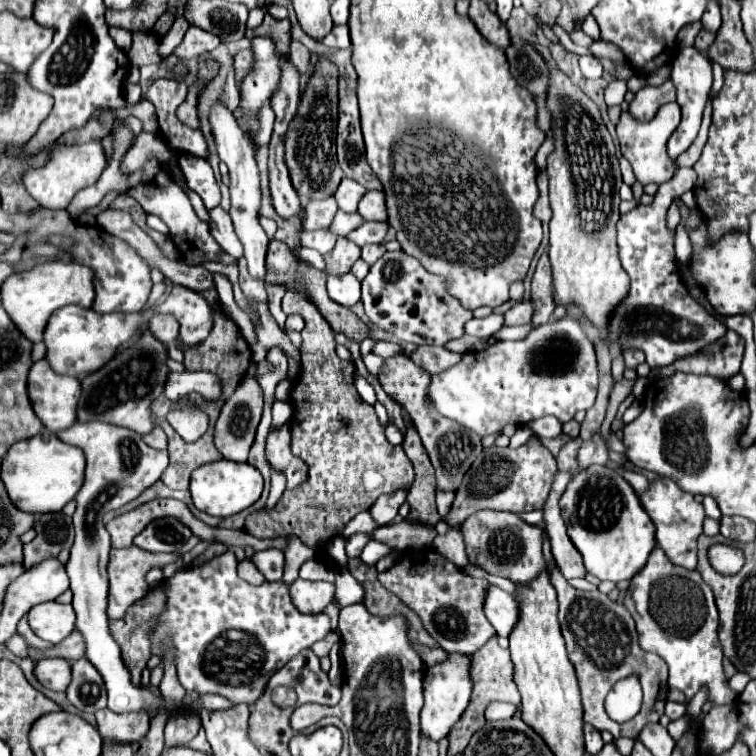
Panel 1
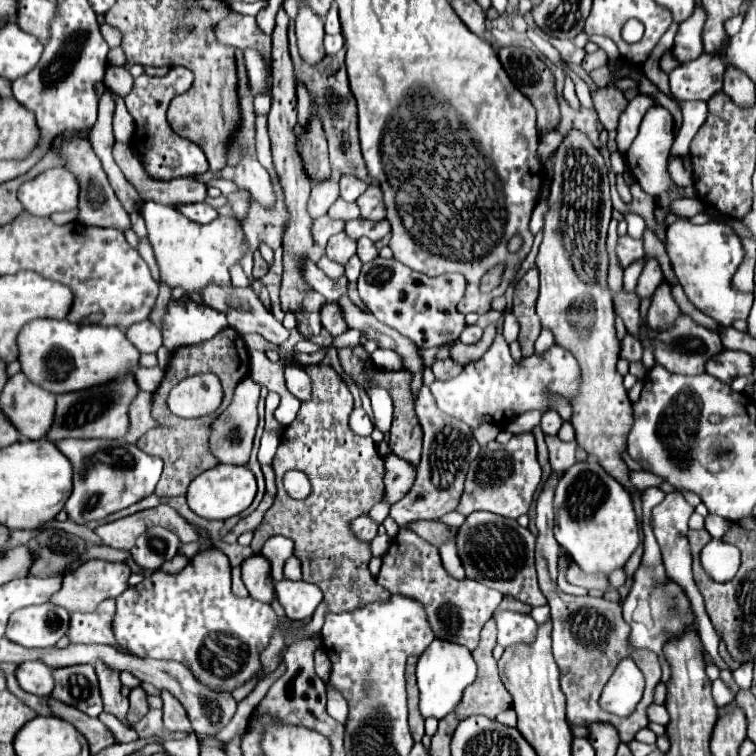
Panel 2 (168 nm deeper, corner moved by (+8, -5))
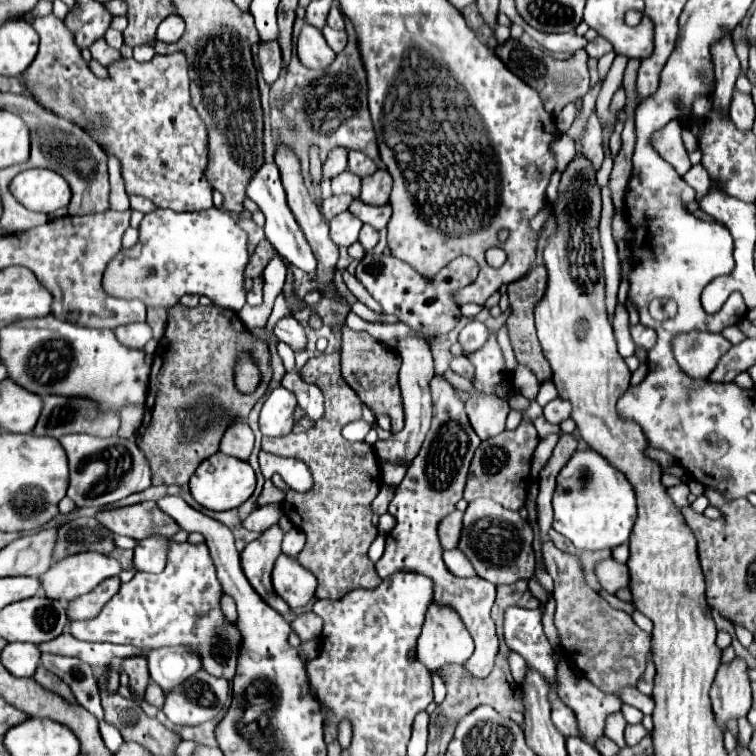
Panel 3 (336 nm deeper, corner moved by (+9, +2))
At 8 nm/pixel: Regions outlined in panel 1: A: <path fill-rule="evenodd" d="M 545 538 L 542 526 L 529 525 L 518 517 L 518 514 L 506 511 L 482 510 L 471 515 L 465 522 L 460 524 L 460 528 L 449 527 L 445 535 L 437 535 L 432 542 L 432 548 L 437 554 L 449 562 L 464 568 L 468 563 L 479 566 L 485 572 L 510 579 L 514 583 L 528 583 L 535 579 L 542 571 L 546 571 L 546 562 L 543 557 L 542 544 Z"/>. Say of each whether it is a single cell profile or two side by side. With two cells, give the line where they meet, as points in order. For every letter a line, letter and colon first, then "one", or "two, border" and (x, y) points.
A: two, border (460, 528), (464, 551), (469, 562)

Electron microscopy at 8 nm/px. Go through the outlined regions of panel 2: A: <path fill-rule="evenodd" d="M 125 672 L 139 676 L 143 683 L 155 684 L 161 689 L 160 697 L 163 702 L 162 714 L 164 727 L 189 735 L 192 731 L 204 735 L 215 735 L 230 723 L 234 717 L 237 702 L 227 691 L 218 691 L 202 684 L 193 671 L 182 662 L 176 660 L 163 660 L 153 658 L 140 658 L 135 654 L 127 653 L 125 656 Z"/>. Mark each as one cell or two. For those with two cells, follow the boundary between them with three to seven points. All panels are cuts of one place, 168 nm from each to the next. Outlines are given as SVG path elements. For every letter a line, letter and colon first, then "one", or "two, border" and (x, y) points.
A: two, border (161, 689), (167, 688), (176, 697), (186, 713), (192, 730)

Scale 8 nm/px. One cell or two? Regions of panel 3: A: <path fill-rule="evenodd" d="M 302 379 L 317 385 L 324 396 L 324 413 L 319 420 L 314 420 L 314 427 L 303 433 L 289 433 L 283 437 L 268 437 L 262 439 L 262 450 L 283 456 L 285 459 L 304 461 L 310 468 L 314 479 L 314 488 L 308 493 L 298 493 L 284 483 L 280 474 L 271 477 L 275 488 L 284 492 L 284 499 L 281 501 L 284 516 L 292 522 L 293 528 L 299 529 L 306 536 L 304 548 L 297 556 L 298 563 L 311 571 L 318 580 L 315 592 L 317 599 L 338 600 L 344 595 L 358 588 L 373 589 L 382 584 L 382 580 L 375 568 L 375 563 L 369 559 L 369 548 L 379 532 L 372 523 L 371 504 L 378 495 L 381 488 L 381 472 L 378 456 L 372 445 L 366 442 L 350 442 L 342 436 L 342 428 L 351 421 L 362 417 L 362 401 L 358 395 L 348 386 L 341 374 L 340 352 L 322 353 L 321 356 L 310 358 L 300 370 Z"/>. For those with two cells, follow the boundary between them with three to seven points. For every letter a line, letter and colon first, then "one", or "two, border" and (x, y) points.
A: one

